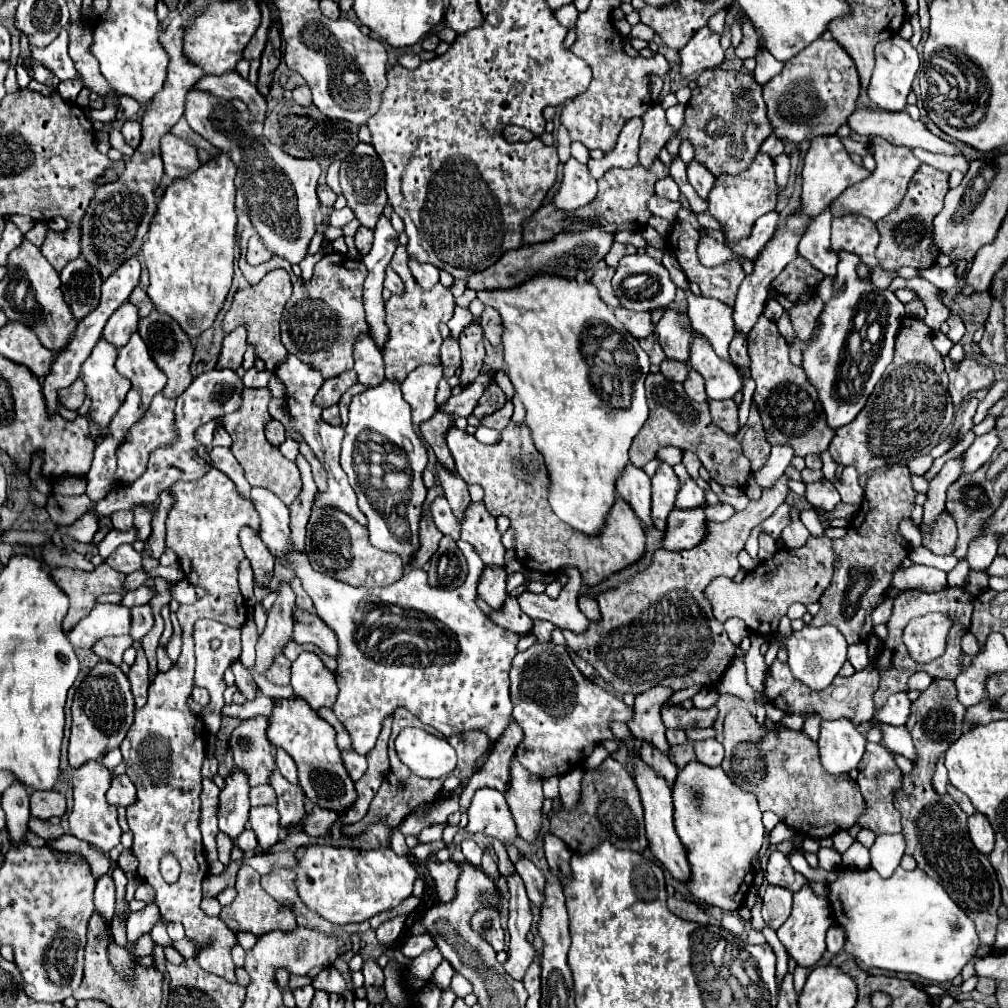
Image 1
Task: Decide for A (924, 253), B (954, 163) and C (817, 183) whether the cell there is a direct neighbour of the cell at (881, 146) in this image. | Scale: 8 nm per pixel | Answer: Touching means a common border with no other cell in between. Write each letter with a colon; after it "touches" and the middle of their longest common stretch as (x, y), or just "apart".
A: touches (903, 196)
B: touches (915, 157)
C: touches (846, 189)

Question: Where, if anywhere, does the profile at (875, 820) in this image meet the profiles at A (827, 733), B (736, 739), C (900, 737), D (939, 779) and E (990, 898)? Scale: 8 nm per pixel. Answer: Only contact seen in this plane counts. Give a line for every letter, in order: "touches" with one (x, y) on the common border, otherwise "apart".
A: touches (862, 755)
B: touches (864, 800)
C: touches (885, 747)
D: apart
E: touches (894, 805)

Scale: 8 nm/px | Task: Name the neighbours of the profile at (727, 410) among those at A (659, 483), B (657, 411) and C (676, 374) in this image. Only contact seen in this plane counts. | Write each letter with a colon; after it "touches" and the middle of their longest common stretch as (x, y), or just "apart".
A: apart
B: touches (715, 422)
C: apart

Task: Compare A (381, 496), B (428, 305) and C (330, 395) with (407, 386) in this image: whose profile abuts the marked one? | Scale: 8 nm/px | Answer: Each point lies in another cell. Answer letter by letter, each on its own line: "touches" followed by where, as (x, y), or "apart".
A: touches (409, 407)
B: touches (416, 369)
C: apart

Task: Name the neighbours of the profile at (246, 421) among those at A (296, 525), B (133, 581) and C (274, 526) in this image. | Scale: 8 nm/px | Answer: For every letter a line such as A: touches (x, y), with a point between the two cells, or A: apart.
A: touches (301, 482)
B: apart
C: touches (272, 492)

